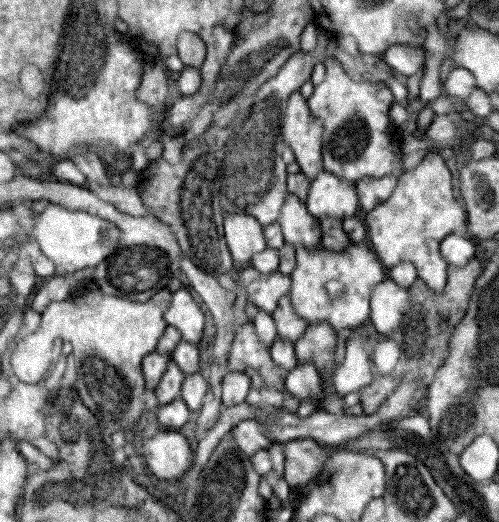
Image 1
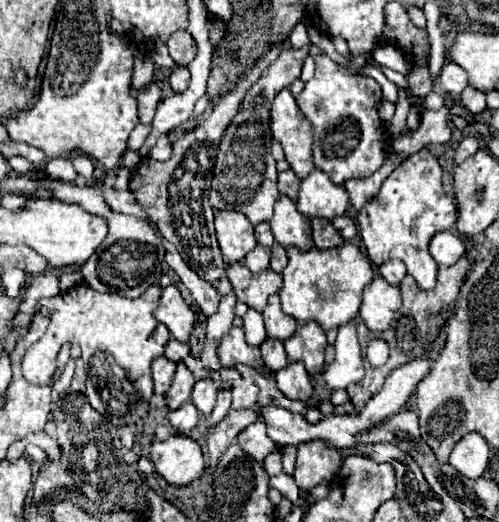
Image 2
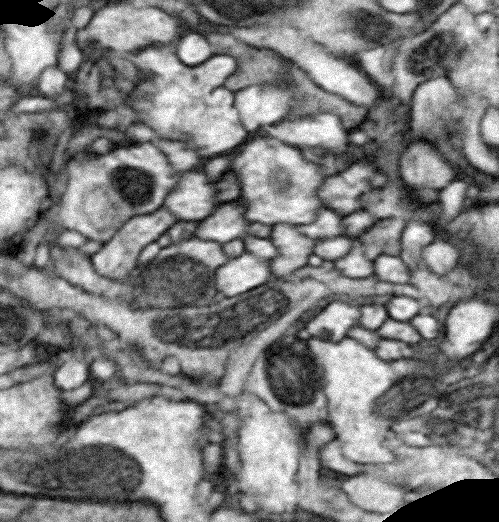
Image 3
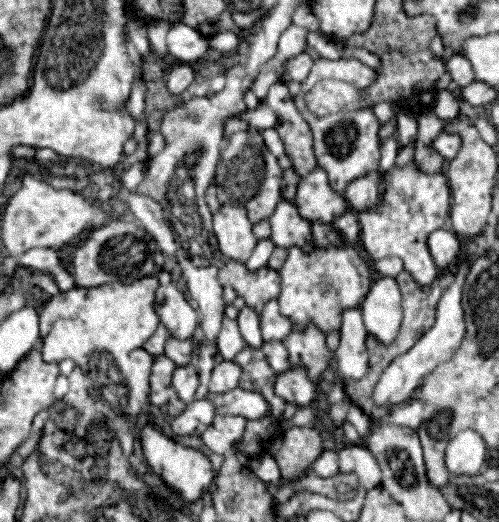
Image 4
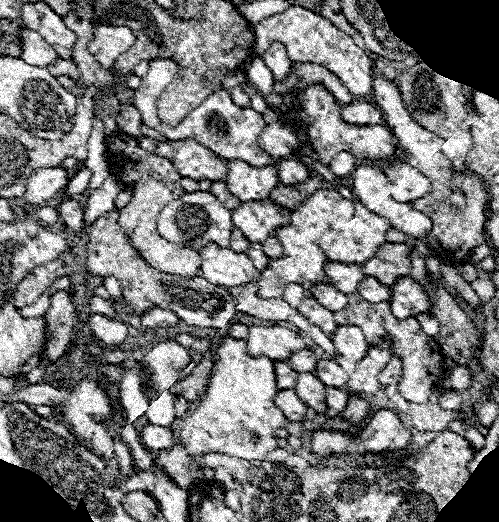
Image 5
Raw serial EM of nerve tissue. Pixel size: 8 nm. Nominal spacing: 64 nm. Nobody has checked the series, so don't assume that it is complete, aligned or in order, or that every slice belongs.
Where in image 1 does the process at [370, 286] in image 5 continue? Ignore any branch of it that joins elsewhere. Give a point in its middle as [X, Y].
[283, 350]

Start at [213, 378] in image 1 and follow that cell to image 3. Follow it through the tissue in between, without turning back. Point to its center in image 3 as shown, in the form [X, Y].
[204, 337]

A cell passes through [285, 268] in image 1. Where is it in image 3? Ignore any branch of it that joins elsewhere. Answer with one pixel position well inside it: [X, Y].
[259, 230]

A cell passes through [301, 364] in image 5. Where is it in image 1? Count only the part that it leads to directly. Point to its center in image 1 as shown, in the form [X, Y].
[186, 356]

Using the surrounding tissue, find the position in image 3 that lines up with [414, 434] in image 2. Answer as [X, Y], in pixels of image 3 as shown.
[383, 51]

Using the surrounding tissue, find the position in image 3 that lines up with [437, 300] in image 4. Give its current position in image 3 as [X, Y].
[250, 50]

